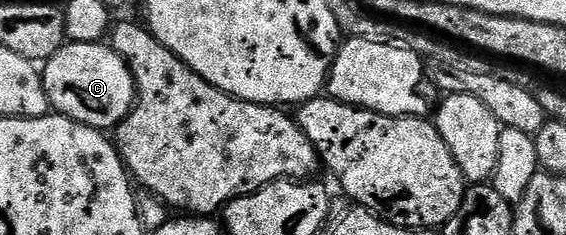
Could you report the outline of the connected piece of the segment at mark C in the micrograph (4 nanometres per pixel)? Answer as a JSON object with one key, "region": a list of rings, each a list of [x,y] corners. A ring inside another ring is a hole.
{"region":[[[68,42],[43,63],[42,77],[49,107],[72,122],[86,124],[89,130],[115,131],[120,122],[128,118],[128,113],[136,104],[136,81],[126,60],[117,50],[113,50],[111,45],[104,42]]]}

